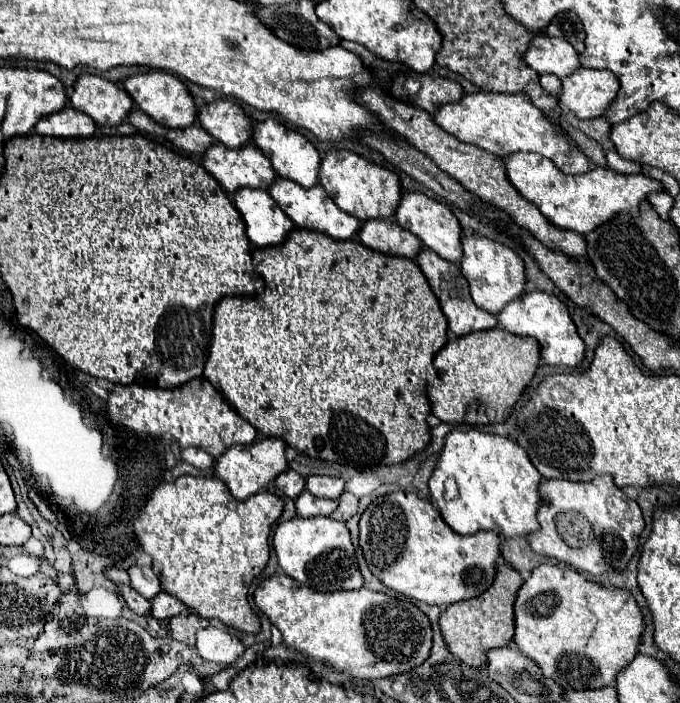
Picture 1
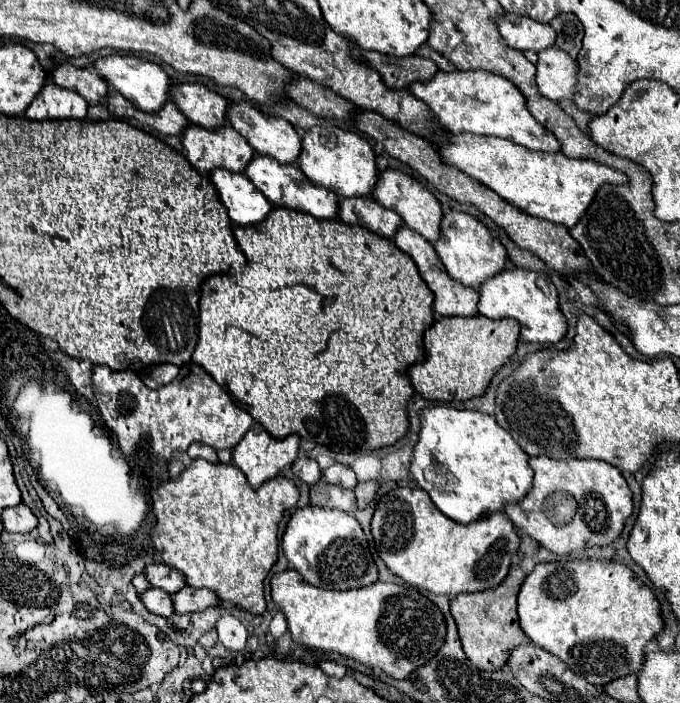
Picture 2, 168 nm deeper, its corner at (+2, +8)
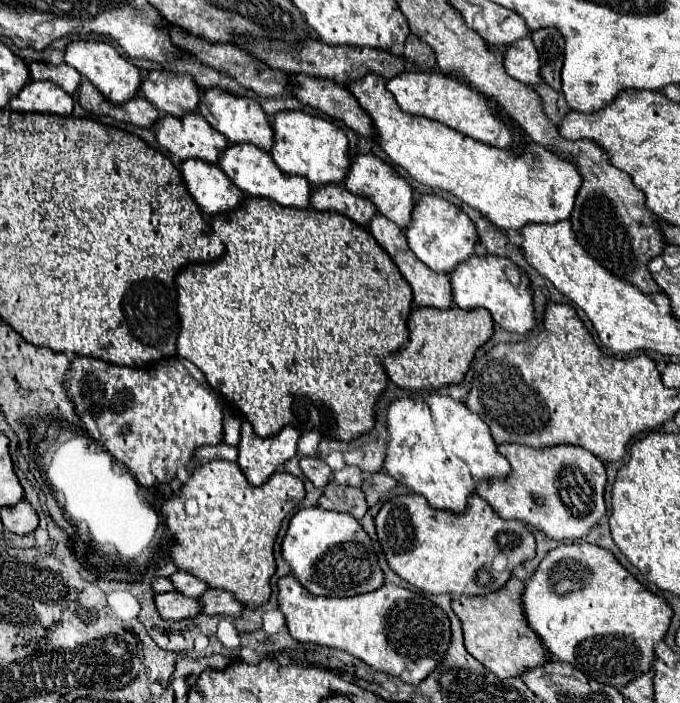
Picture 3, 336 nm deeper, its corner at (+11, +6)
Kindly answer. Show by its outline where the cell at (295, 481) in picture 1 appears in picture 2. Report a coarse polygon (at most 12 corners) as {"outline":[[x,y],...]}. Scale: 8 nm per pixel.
{"outline":[[309,457],[291,465],[295,477],[309,485],[323,477],[319,463]]}

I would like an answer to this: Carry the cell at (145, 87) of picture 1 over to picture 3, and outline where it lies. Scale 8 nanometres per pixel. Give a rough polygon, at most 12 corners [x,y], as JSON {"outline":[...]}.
{"outline":[[74,41],[66,63],[124,105],[142,71],[102,41]]}

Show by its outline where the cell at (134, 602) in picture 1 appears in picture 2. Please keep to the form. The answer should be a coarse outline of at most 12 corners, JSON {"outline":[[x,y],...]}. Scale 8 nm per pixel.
{"outline":[[161,589],[141,595],[145,607],[161,617],[175,613],[171,595]]}

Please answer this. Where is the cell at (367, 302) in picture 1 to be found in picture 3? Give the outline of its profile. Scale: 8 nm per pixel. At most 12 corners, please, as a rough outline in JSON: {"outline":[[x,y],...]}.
{"outline":[[262,197],[178,277],[178,355],[272,437],[376,423],[412,287]]}

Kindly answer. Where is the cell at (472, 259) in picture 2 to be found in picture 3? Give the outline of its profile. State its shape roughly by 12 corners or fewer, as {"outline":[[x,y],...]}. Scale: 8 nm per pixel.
{"outline":[[436,195],[416,201],[410,249],[452,273],[476,255],[476,227]]}

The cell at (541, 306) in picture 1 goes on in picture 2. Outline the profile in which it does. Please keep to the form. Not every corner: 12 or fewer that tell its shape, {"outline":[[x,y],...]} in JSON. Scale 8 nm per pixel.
{"outline":[[507,267],[481,283],[479,313],[513,317],[523,341],[567,333],[547,273]]}

